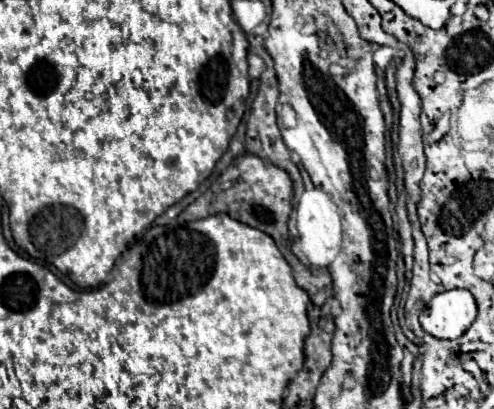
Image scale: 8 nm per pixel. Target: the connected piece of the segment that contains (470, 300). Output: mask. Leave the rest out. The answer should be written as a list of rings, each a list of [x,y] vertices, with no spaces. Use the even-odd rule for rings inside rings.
[[[446,290],[436,294],[420,314],[420,326],[424,332],[456,340],[476,320],[476,302],[468,290]]]

